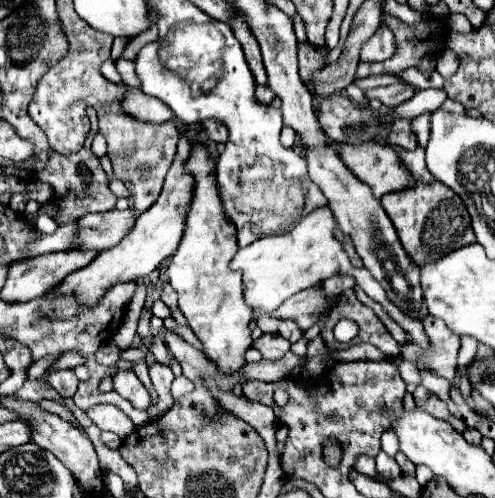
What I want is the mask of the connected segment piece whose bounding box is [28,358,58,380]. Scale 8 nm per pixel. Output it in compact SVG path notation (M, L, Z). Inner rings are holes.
M42 358L42 360L36 360L36 362L32 364L32 368L28 370L28 378L30 378L30 380L42 378L42 376L46 374L46 370L48 370L56 360L58 360L58 358Z

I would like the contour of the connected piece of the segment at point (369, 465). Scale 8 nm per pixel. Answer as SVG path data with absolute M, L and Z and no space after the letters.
M360 456L358 462L356 462L356 470L358 470L360 474L366 474L366 476L378 480L378 478L376 478L376 462L374 462L374 458L370 458L370 456Z

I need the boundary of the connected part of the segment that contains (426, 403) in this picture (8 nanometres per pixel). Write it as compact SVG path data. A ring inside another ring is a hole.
M418 386L418 390L414 390L414 402L416 402L416 406L418 408L422 408L422 410L426 410L428 414L432 414L434 418L440 418L440 420L446 420L448 424L452 424L458 432L464 432L466 430L466 426L460 422L460 420L456 420L454 416L450 416L448 414L448 408L444 406L444 402L436 396L436 394L430 394L428 390L424 390L422 386Z

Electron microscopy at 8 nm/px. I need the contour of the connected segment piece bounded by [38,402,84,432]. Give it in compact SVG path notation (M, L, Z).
M38 402L42 408L46 408L47 411L57 414L62 419L70 422L70 424L74 424L80 432L84 432L84 428L78 424L78 420L74 418L74 414L72 412L69 412L64 406L60 404L56 404L55 402Z

